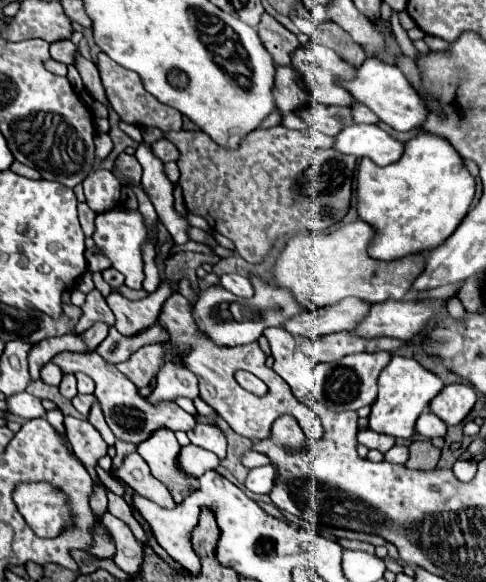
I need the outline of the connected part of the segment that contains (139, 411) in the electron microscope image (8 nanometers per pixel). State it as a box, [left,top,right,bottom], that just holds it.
[52,352,196,444]

